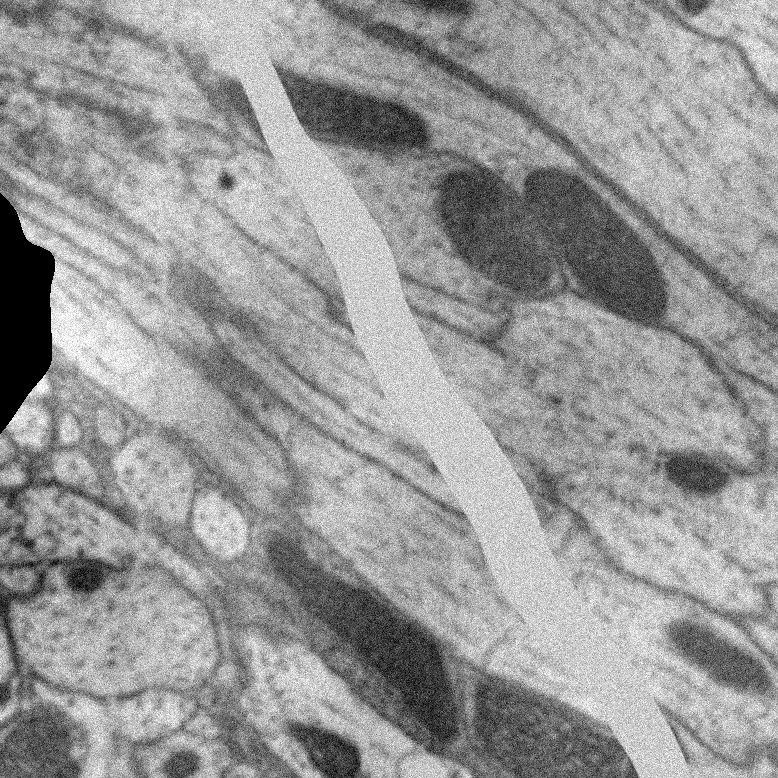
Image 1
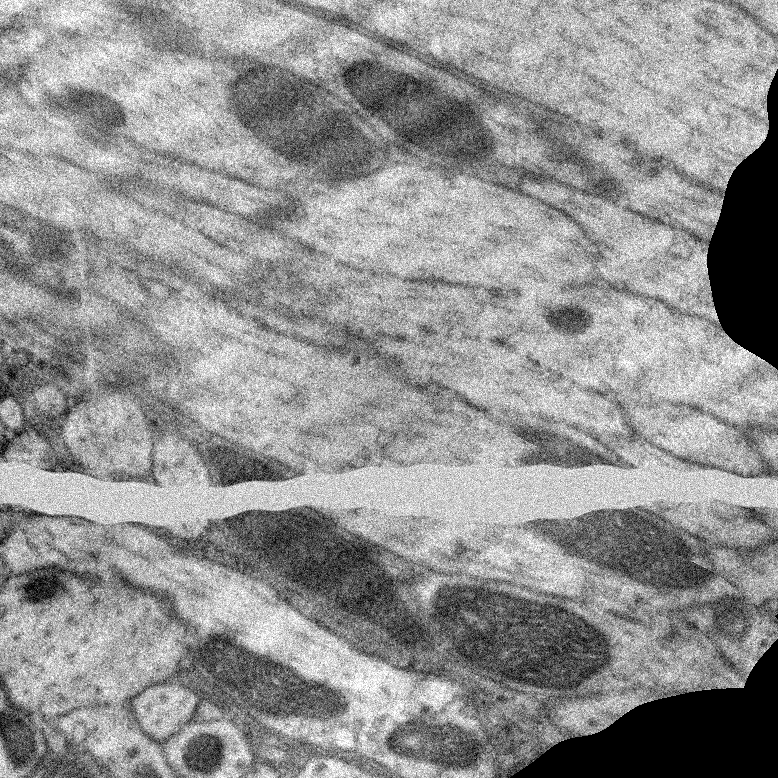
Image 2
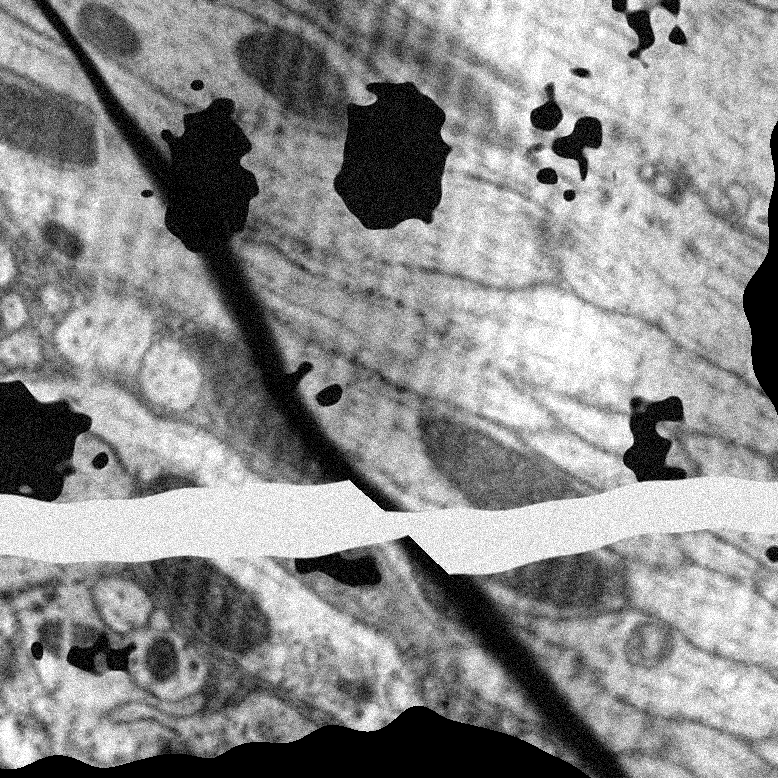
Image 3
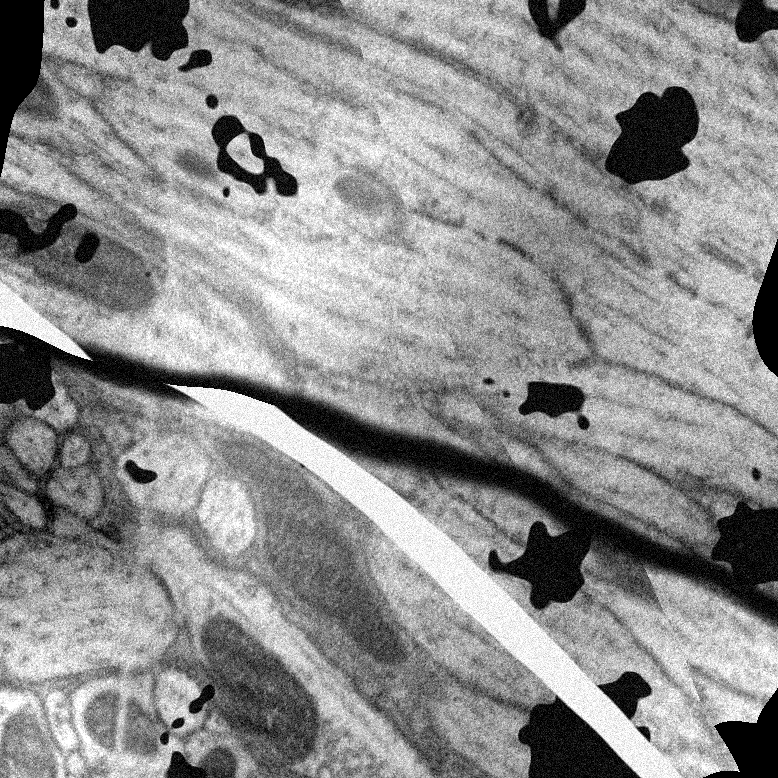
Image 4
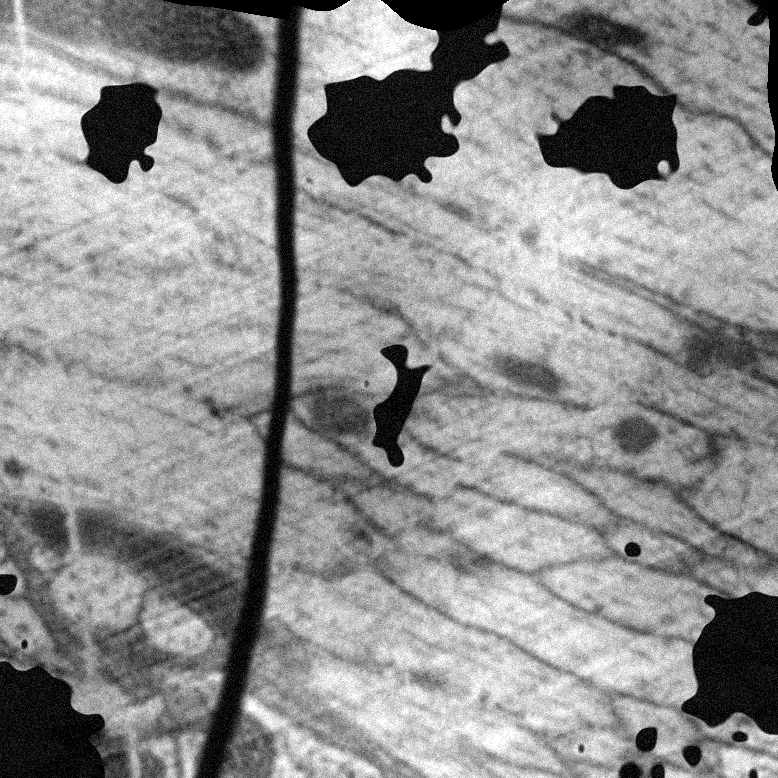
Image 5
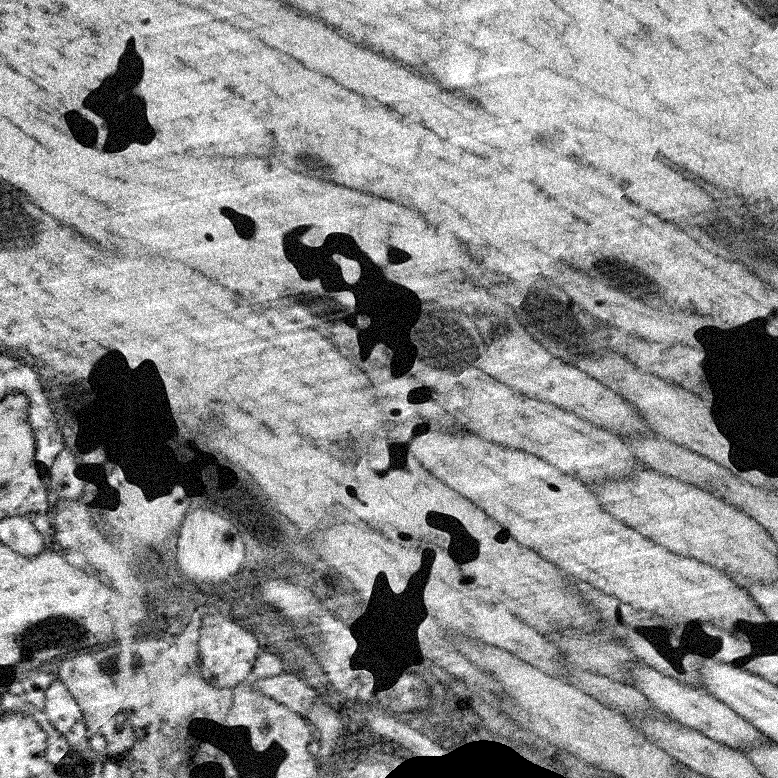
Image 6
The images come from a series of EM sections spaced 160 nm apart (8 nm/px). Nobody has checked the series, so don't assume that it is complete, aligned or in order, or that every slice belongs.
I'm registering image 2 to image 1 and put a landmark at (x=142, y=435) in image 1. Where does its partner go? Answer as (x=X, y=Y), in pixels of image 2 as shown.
(x=80, y=380)

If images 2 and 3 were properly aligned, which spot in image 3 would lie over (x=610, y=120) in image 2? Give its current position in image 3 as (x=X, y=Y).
(x=642, y=128)

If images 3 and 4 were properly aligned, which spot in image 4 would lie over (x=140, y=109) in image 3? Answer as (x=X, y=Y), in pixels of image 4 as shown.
(x=245, y=239)

